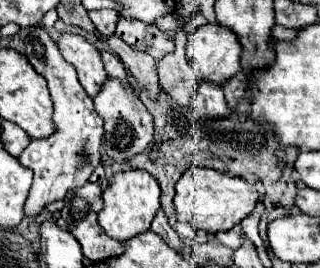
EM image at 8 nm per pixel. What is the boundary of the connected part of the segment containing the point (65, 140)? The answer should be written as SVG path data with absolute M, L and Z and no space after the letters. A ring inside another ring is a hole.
M41 26L23 30L21 38L25 40L27 60L31 62L35 72L47 80L51 100L55 104L55 112L53 112L55 132L47 138L31 140L31 144L19 156L19 162L33 170L33 186L25 202L25 214L35 216L45 208L45 204L63 200L69 190L79 188L89 180L95 166L101 162L99 150L105 130L103 130L103 120L97 116L93 108L91 96L79 84L75 68L63 60L55 40Z

